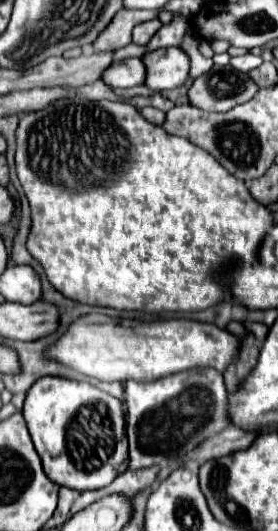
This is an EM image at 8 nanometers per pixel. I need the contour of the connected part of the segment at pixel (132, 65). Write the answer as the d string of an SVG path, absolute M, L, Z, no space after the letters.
M131 57L131 59L121 59L109 65L105 73L101 75L105 85L109 87L135 87L143 85L145 81L145 65L141 59Z

